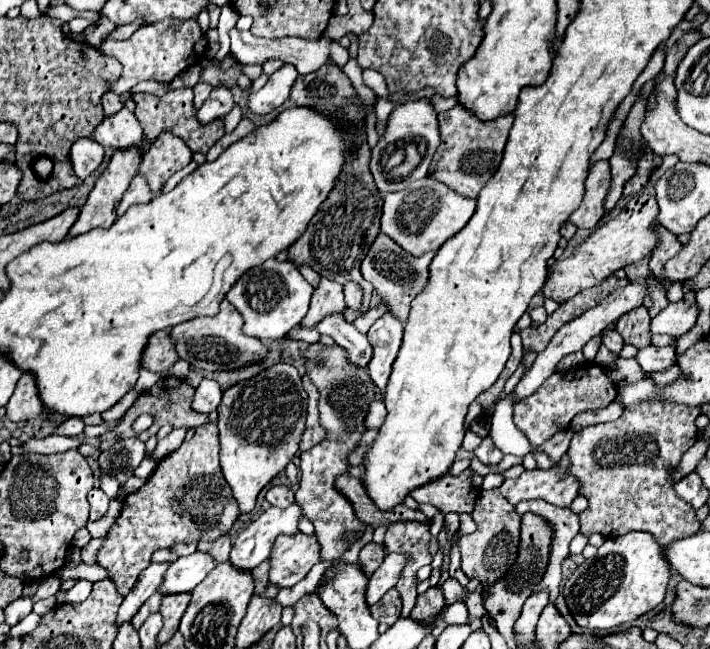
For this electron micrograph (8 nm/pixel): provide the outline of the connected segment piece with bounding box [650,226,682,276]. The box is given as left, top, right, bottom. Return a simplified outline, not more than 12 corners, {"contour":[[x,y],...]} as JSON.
{"contour":[[660,228],[660,244],[650,256],[650,272],[662,274],[664,264],[682,250],[672,232]]}

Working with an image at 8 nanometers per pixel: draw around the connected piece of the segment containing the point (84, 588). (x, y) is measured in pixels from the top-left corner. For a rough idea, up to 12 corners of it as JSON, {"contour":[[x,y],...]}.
{"contour":[[79,580],[70,590],[56,593],[56,604],[85,601],[93,583]]}

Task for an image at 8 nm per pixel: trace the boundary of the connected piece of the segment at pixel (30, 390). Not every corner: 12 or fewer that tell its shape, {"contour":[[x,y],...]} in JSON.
{"contour":[[24,372],[18,380],[6,416],[36,418],[44,412],[36,378]]}

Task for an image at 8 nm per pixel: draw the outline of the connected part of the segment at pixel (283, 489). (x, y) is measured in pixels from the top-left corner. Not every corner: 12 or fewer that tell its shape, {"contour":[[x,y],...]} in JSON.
{"contour":[[272,486],[266,500],[276,508],[294,502],[294,490],[288,486]]}

